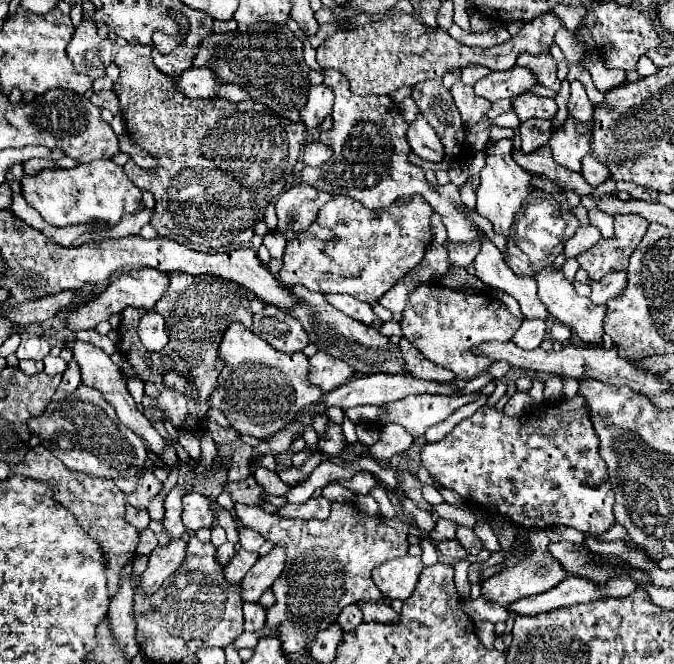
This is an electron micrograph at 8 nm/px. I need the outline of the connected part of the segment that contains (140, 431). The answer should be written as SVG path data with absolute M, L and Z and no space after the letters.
M73 342L73 354L75 354L77 364L81 366L81 380L83 380L83 384L97 388L105 396L105 400L113 402L113 408L117 410L117 416L121 418L121 422L125 422L125 426L129 426L137 436L141 436L145 440L145 444L149 444L151 452L161 460L159 454L161 454L165 442L159 436L159 432L153 430L153 426L149 424L149 420L135 408L135 402L133 402L133 398L131 398L131 394L129 394L129 390L125 386L125 380L119 374L117 364L101 348L97 348L93 344L85 344L85 342Z

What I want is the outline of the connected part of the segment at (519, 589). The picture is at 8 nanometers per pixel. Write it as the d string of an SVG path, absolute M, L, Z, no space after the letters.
M533 530L531 538L529 538L529 548L531 548L529 554L523 560L519 560L515 566L505 568L499 574L487 578L483 582L483 596L489 600L495 600L501 606L507 606L519 598L547 592L551 588L555 588L559 582L563 582L567 572L555 558L551 558L551 554L547 552L547 542L549 542L549 538L543 534L543 530Z

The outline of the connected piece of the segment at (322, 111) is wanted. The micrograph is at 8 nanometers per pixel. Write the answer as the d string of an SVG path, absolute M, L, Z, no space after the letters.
M317 84L309 88L307 106L301 112L301 120L307 128L317 128L325 116L331 114L333 106L333 90L327 84Z

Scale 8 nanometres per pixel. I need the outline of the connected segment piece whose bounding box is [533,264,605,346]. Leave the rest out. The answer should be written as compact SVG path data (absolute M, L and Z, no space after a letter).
M555 264L539 270L533 274L533 280L537 282L539 286L539 300L547 306L549 314L569 326L573 330L575 336L579 336L587 346L599 346L601 344L601 338L603 338L603 332L601 332L601 326L603 326L603 316L605 316L605 306L597 306L597 304L591 304L589 298L581 298L577 292L575 292L575 286L565 280L563 276L563 270L557 268Z

